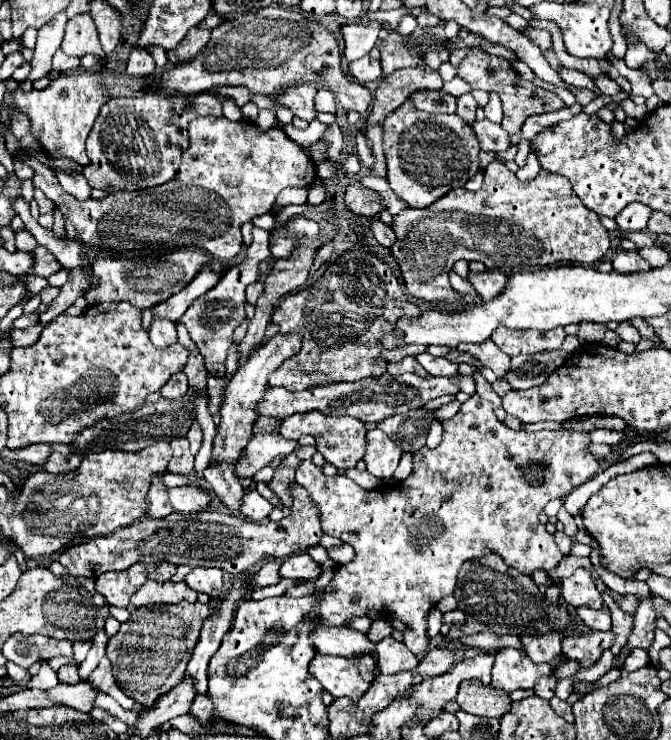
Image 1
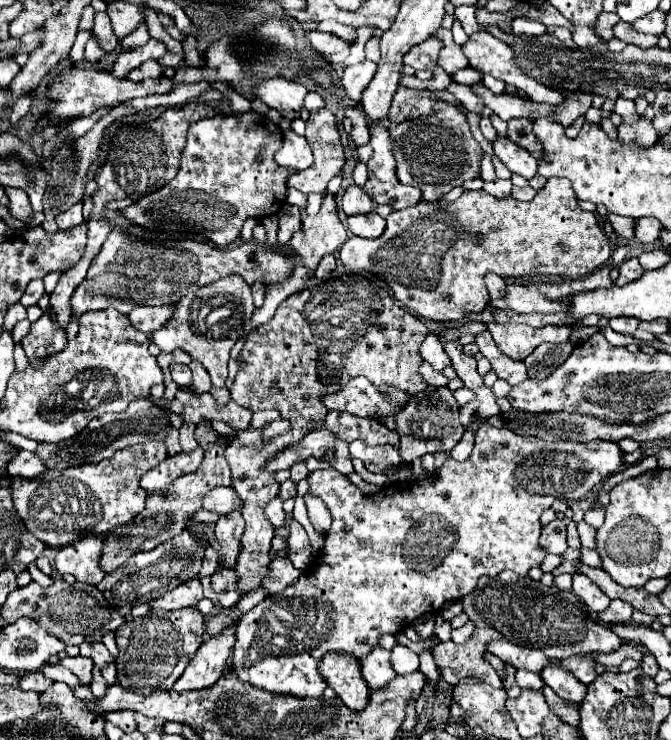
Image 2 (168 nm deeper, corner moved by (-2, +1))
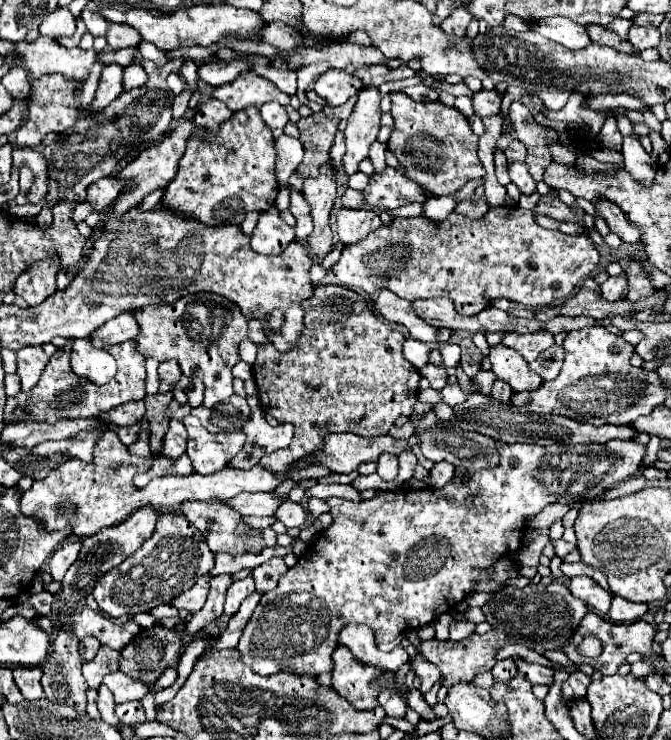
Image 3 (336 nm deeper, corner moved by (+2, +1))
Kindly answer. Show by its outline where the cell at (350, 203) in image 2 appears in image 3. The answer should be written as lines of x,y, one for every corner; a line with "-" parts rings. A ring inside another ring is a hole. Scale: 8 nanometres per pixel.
347,189
343,195
343,207
347,209
361,209
365,205
365,197
361,191
355,189

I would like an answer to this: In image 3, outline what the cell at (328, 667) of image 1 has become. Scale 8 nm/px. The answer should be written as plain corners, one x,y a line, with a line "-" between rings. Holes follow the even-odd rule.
337,647
333,653
333,687
345,697
355,709
375,709
379,685
375,685
377,677
383,675
385,669
357,661
347,647

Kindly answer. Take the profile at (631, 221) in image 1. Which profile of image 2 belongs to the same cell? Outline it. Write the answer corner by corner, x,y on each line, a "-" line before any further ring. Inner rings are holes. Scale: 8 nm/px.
609,213
607,219
609,219
609,223
613,225
615,233
617,233
619,237
623,237
625,241
631,241
631,239
635,237
635,219
631,219
631,217
621,217
621,215
615,215
615,213

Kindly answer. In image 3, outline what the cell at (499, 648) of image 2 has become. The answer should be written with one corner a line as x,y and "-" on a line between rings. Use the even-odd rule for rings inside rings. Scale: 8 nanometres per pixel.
515,659
517,663
517,669
533,683
533,685
547,685
551,687
551,681
553,681
553,669
551,667
545,667
545,665
529,665
521,659

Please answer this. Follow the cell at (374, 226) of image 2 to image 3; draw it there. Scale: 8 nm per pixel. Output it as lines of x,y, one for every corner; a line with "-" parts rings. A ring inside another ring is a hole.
339,209
337,213
337,235
345,245
365,239
379,227
381,219
373,209

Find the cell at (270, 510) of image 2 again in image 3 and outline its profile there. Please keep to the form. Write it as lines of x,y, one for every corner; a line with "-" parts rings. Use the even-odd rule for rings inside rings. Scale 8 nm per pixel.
287,499
287,501
277,509
275,517
277,517
285,527
303,527
305,521
307,521
307,517
309,517
309,513
305,511
305,507
303,507
301,503
293,503
293,501

